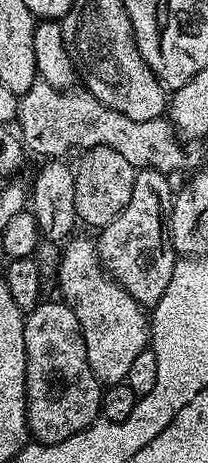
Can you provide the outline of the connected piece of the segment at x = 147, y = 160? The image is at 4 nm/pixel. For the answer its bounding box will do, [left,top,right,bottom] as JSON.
[16,81,189,175]

